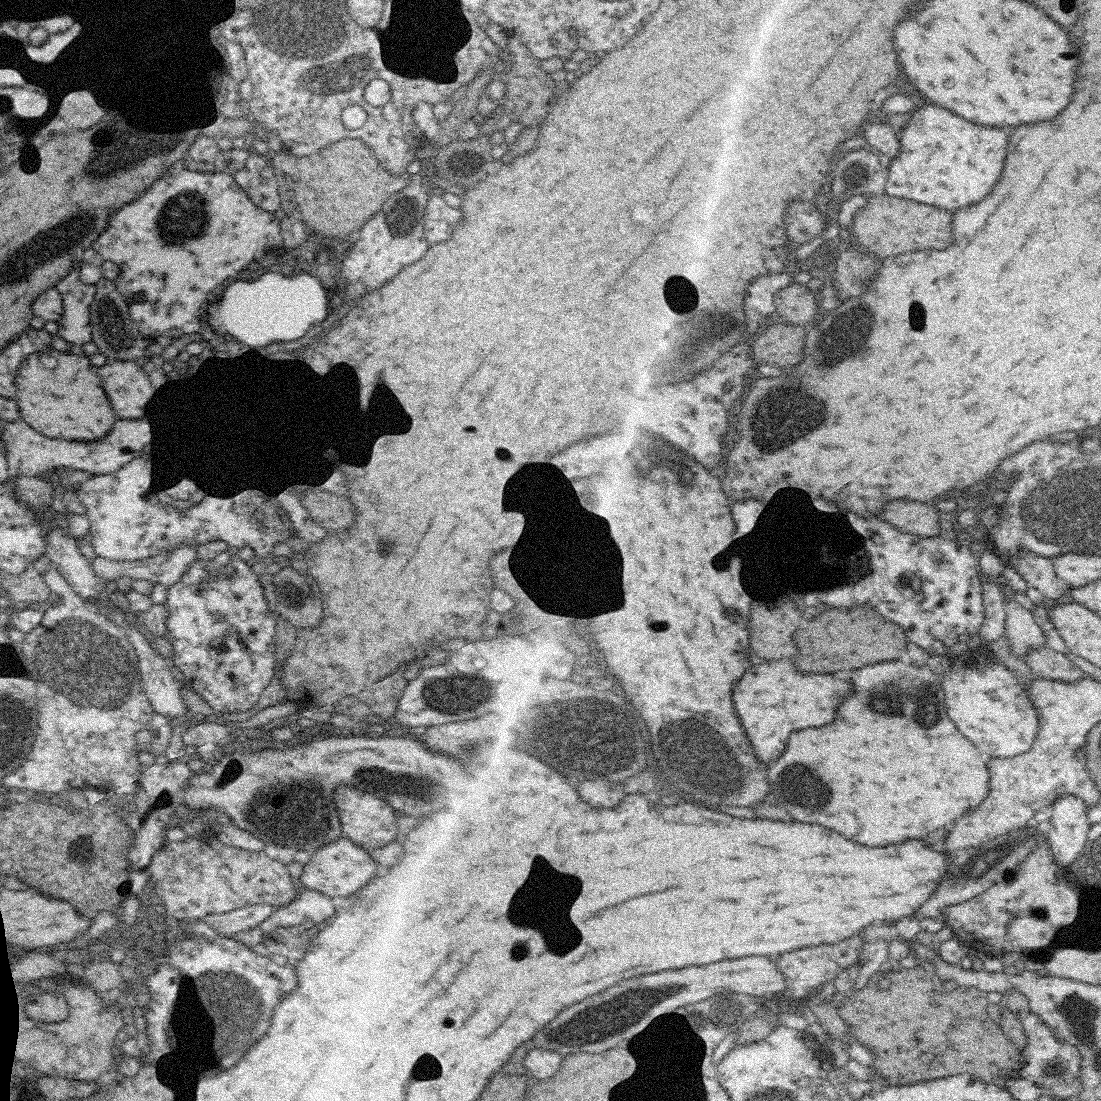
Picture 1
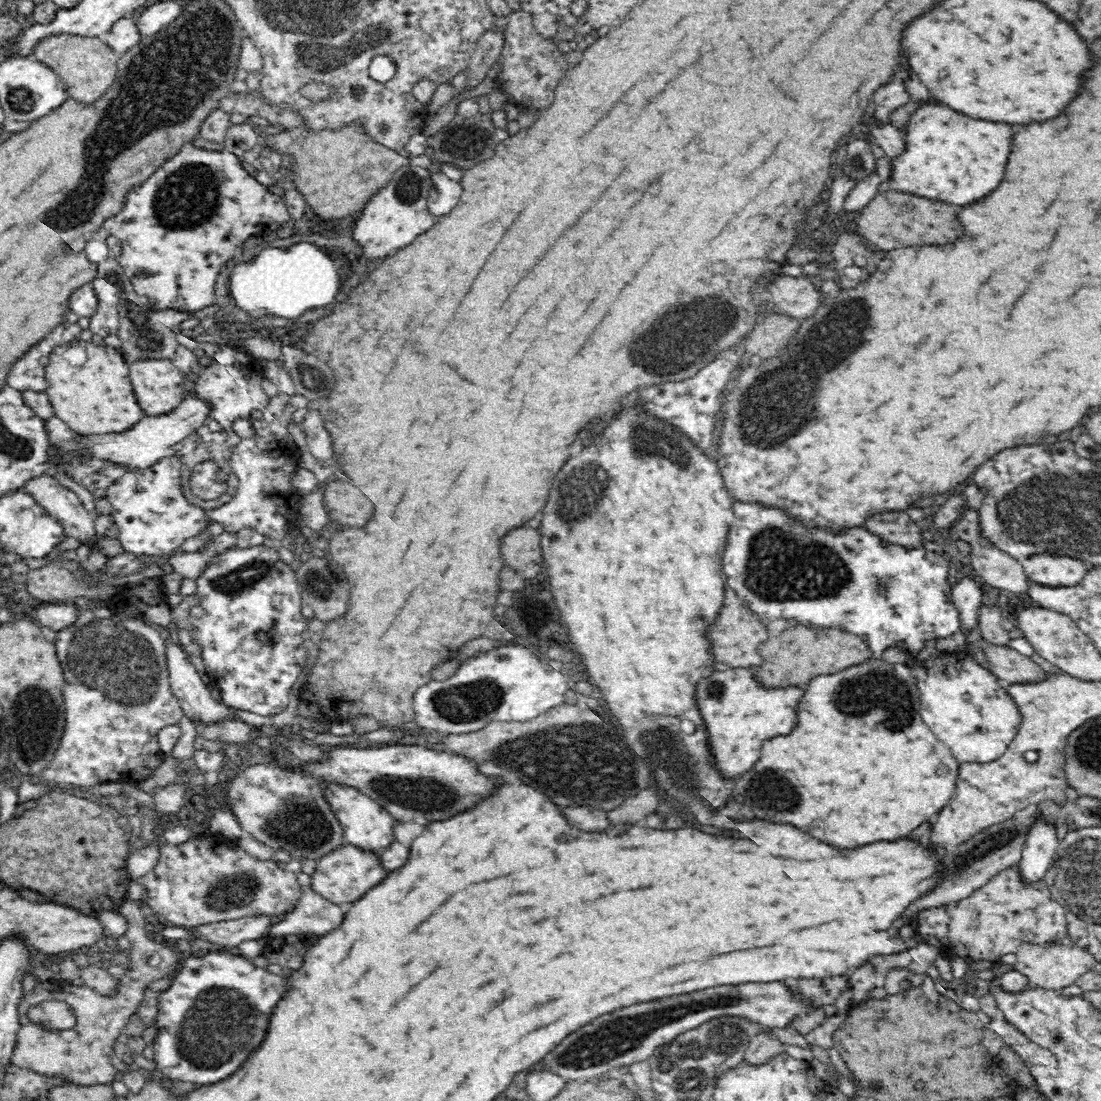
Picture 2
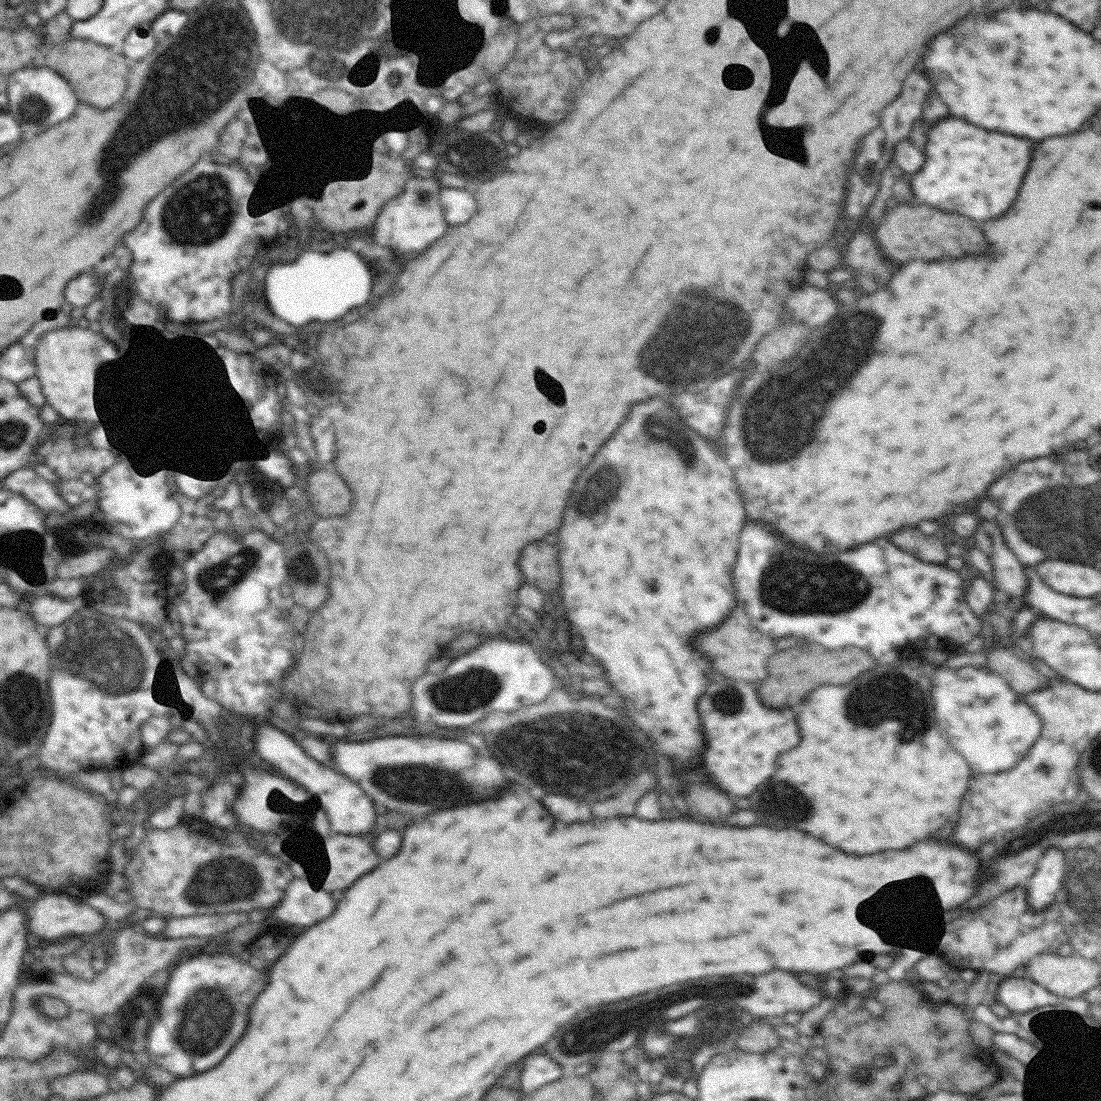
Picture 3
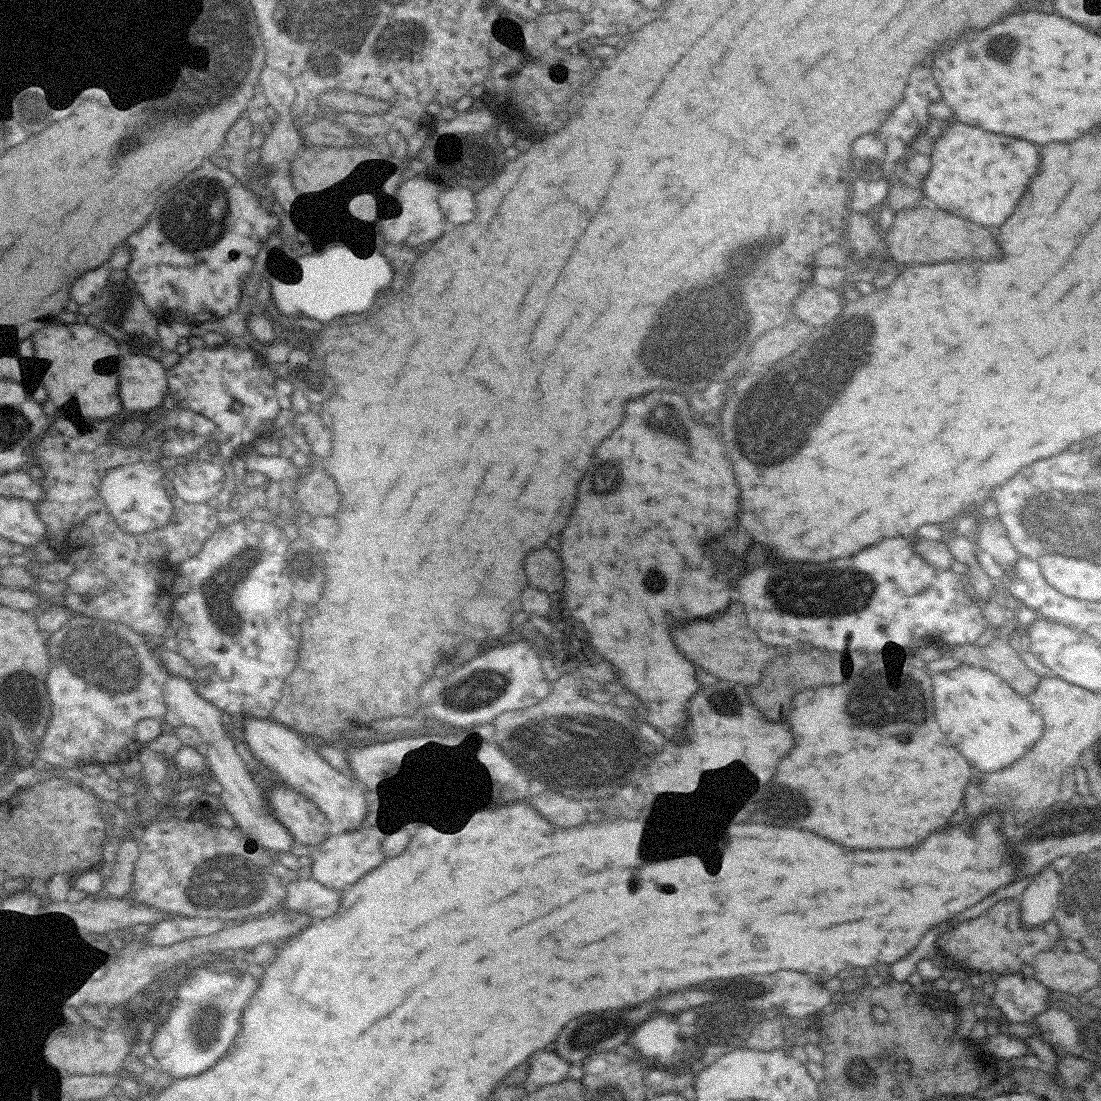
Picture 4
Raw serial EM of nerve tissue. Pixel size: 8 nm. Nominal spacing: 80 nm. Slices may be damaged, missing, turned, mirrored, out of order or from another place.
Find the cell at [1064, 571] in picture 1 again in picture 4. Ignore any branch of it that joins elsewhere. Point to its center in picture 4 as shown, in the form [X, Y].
[1078, 579]

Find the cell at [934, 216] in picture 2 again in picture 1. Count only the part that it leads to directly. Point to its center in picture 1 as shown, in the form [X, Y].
[888, 226]

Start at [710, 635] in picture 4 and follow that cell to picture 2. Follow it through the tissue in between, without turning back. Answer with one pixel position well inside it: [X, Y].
[739, 633]

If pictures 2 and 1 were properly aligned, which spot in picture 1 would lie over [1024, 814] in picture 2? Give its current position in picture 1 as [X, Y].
[1053, 809]

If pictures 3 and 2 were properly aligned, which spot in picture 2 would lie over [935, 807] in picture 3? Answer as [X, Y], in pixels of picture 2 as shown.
[923, 797]

